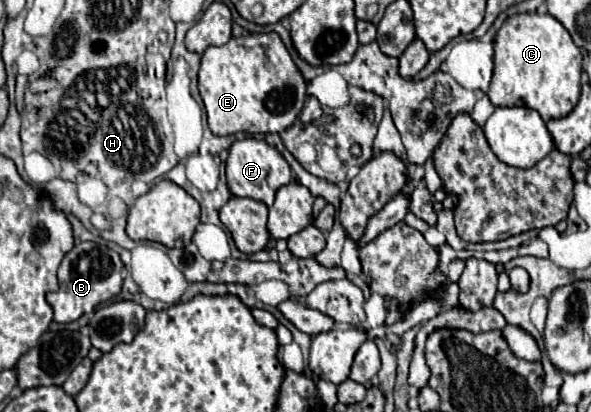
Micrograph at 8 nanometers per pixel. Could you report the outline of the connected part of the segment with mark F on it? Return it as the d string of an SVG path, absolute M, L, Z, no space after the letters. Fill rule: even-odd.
M253 137L235 141L229 149L229 157L227 157L225 165L227 165L229 191L237 197L251 197L255 201L261 201L267 207L273 205L277 189L293 181L293 173L291 173L287 161L281 157L281 153L275 147L267 145L265 141L257 141Z

